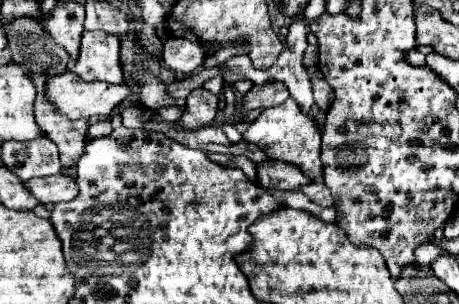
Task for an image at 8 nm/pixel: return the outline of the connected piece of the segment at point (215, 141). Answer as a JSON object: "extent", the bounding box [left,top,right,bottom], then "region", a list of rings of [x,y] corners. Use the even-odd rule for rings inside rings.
{"extent":[176,125,268,165],"region":[[[208,125],[202,129],[192,129],[192,131],[184,131],[184,139],[176,139],[182,145],[188,145],[190,149],[200,149],[204,153],[216,151],[216,153],[226,153],[226,155],[248,155],[248,159],[252,159],[256,165],[260,161],[268,161],[264,157],[262,149],[256,149],[256,145],[248,145],[246,141],[240,143],[230,143],[226,139],[226,135],[222,133],[220,127],[216,125]]]}

